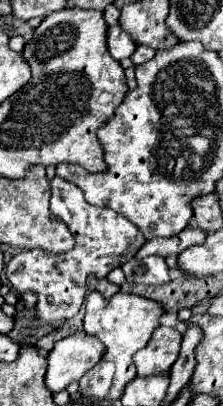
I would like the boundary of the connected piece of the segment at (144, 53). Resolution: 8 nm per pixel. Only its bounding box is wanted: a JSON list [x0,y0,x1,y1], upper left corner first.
[131,46,155,66]

